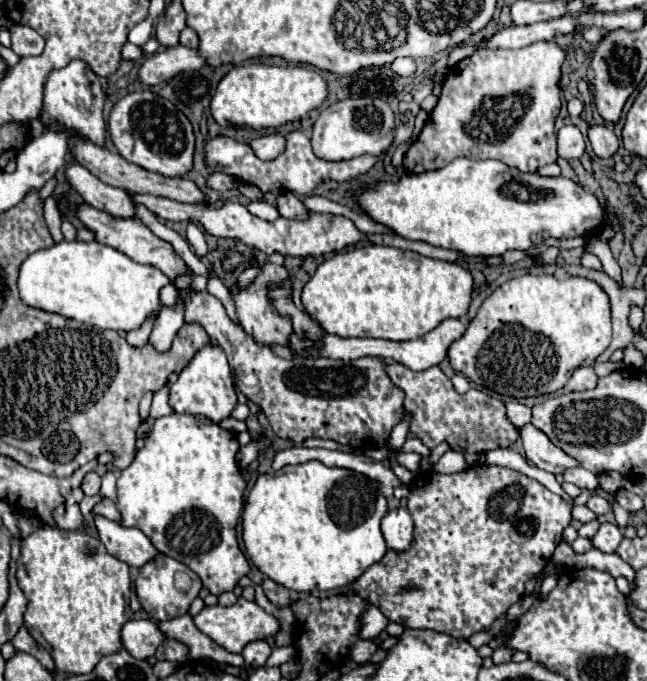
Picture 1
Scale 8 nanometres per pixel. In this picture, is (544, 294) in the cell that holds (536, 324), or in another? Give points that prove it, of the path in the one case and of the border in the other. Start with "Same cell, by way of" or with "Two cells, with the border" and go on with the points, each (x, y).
Same cell, by way of (547, 306)

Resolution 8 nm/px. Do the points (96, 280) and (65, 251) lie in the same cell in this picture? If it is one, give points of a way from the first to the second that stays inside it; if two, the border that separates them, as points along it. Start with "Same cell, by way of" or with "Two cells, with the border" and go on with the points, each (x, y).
Same cell, by way of (81, 270)

